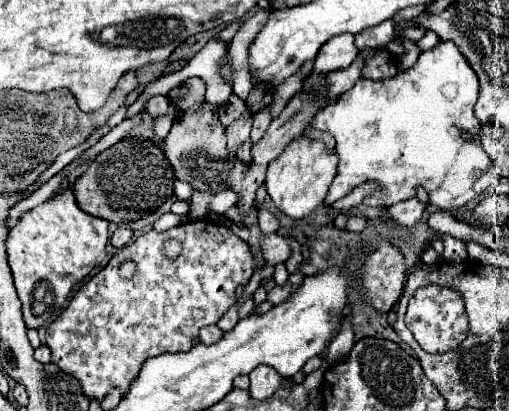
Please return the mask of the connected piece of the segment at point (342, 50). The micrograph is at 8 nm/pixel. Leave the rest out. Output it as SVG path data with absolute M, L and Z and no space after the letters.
M341 34L337 38L331 38L325 46L321 46L321 50L315 58L313 72L325 74L331 70L341 70L341 68L349 66L349 62L355 60L357 52L359 50L353 44L353 34Z

